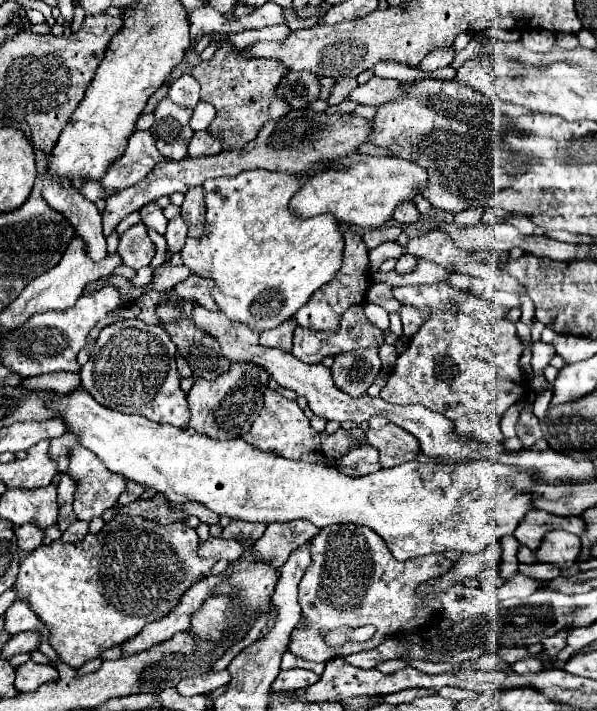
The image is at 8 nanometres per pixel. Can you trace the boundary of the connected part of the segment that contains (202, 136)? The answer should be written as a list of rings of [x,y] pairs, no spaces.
[[[195,132],[193,134],[193,138],[189,142],[189,156],[191,158],[211,156],[211,154],[219,154],[219,152],[221,152],[219,140],[209,136],[209,132]]]

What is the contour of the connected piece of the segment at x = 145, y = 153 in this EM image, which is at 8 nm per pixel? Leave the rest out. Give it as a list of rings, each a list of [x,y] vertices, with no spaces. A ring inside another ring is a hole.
[[[133,132],[125,154],[109,168],[103,182],[107,188],[119,188],[119,184],[133,186],[161,162],[167,162],[167,158],[163,158],[157,150],[151,132]]]

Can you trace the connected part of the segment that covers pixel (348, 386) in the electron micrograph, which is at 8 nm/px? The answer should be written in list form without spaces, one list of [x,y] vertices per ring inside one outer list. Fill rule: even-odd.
[[[367,348],[335,356],[331,374],[339,390],[349,394],[351,398],[361,398],[367,394],[367,388],[373,384],[379,370],[381,370],[381,360],[377,350]]]

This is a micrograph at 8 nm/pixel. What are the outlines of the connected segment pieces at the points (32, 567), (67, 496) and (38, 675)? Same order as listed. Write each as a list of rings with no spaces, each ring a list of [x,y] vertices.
[[[117,516],[103,526],[99,534],[87,534],[79,544],[65,544],[55,540],[49,546],[39,546],[21,560],[19,576],[15,582],[17,600],[29,602],[31,610],[49,628],[49,644],[57,652],[59,660],[71,668],[83,666],[83,662],[97,658],[103,650],[123,644],[125,640],[137,636],[145,624],[163,618],[191,584],[195,584],[201,574],[209,572],[215,560],[203,560],[195,556],[199,548],[199,538],[193,528],[183,522],[169,526],[159,526],[155,522],[145,522],[139,516]]]
[[[61,474],[61,482],[57,486],[57,492],[59,492],[59,500],[61,504],[65,504],[69,500],[69,504],[73,502],[73,492],[75,492],[75,482],[67,476],[67,474]]]
[[[29,660],[17,668],[15,688],[19,692],[35,692],[39,686],[55,680],[59,680],[59,674],[51,664],[35,664]]]

